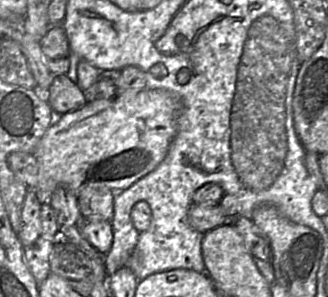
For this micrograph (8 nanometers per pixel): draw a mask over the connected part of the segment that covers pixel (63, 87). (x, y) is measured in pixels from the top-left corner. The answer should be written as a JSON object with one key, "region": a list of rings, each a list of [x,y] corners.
{"region":[[[64,74],[53,77],[47,102],[55,115],[62,115],[81,108],[87,100],[80,87]]]}

